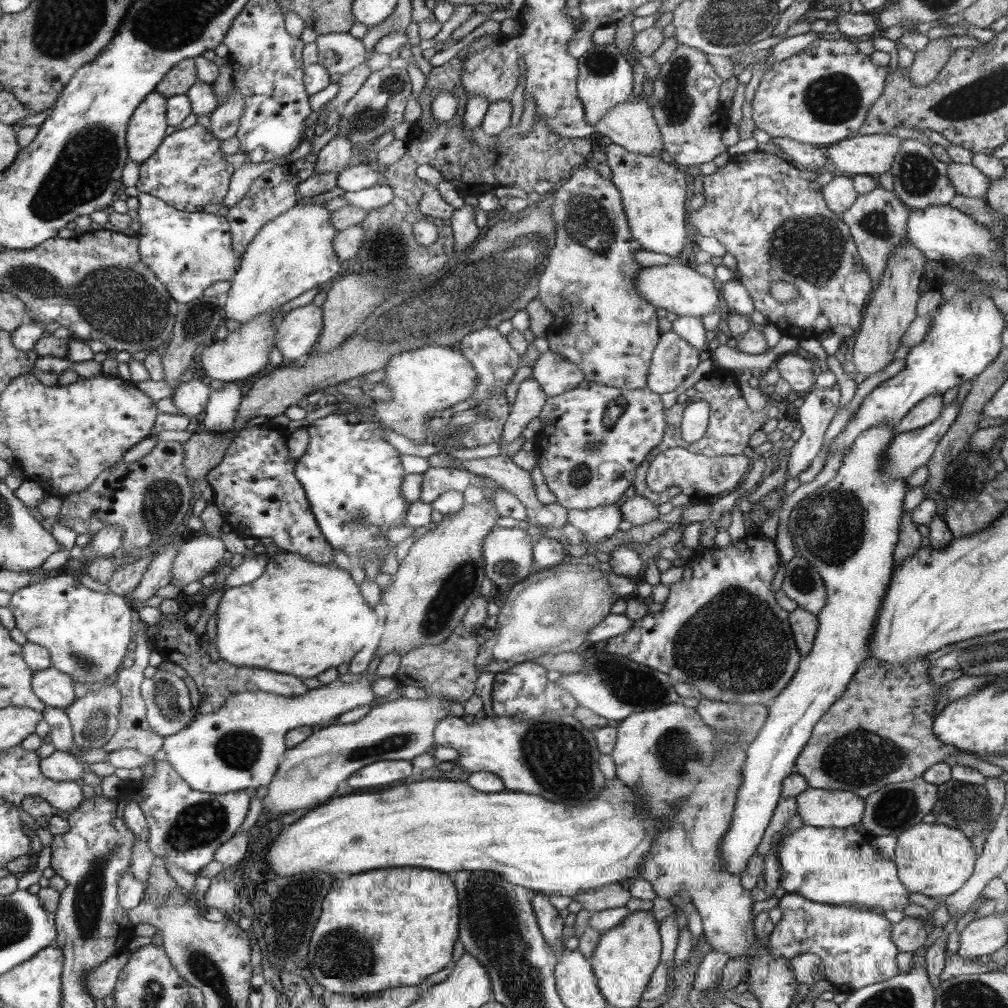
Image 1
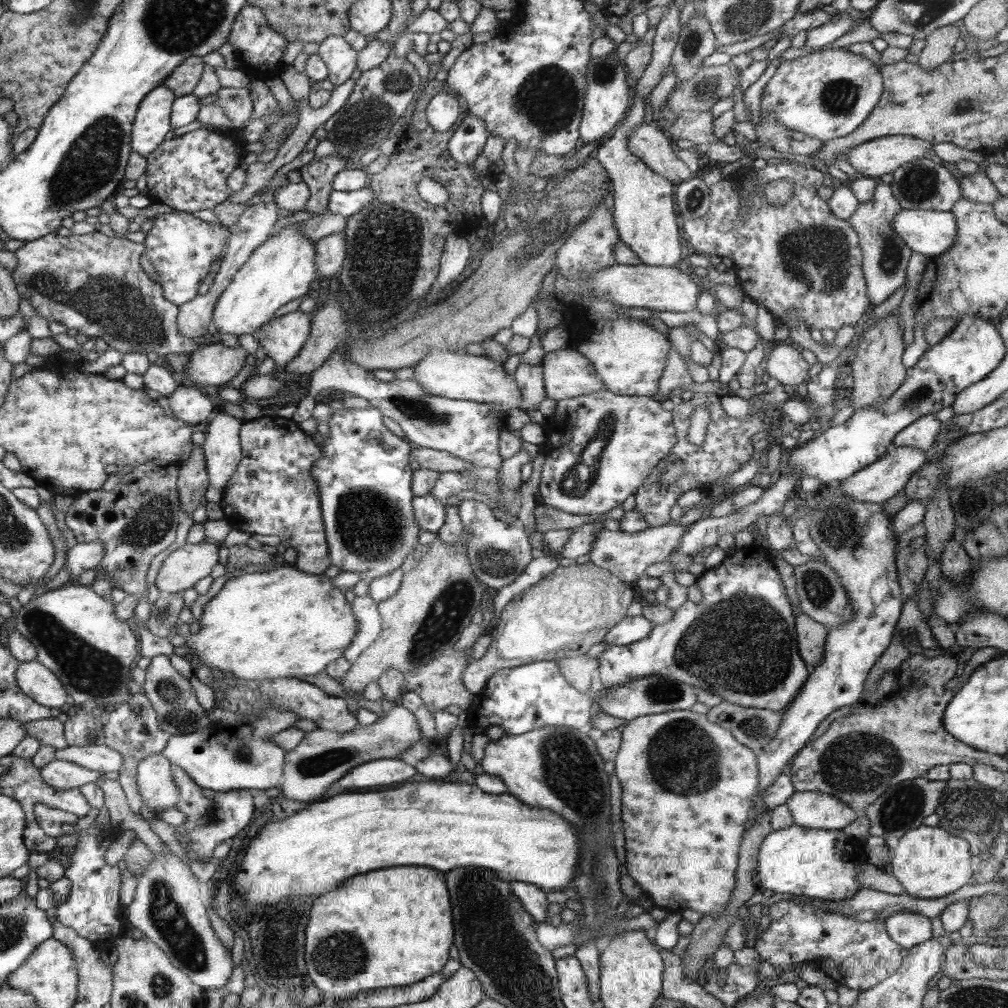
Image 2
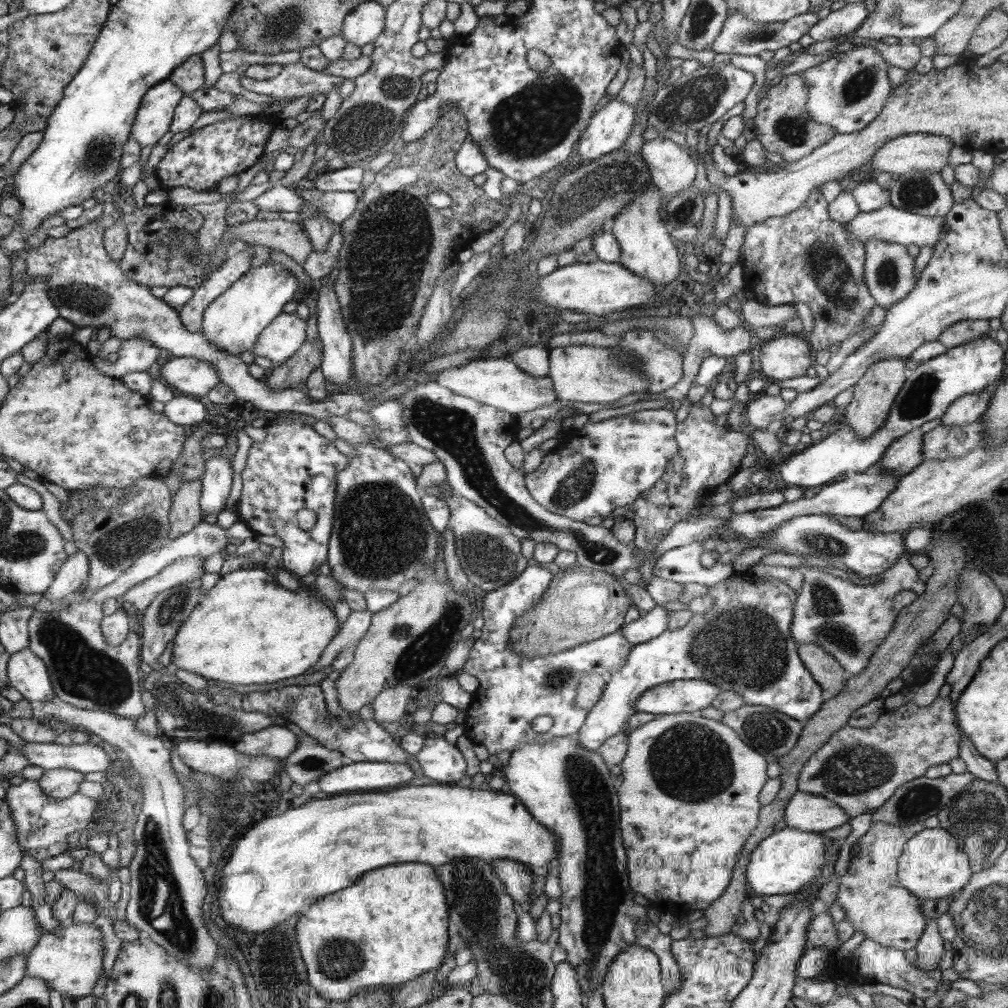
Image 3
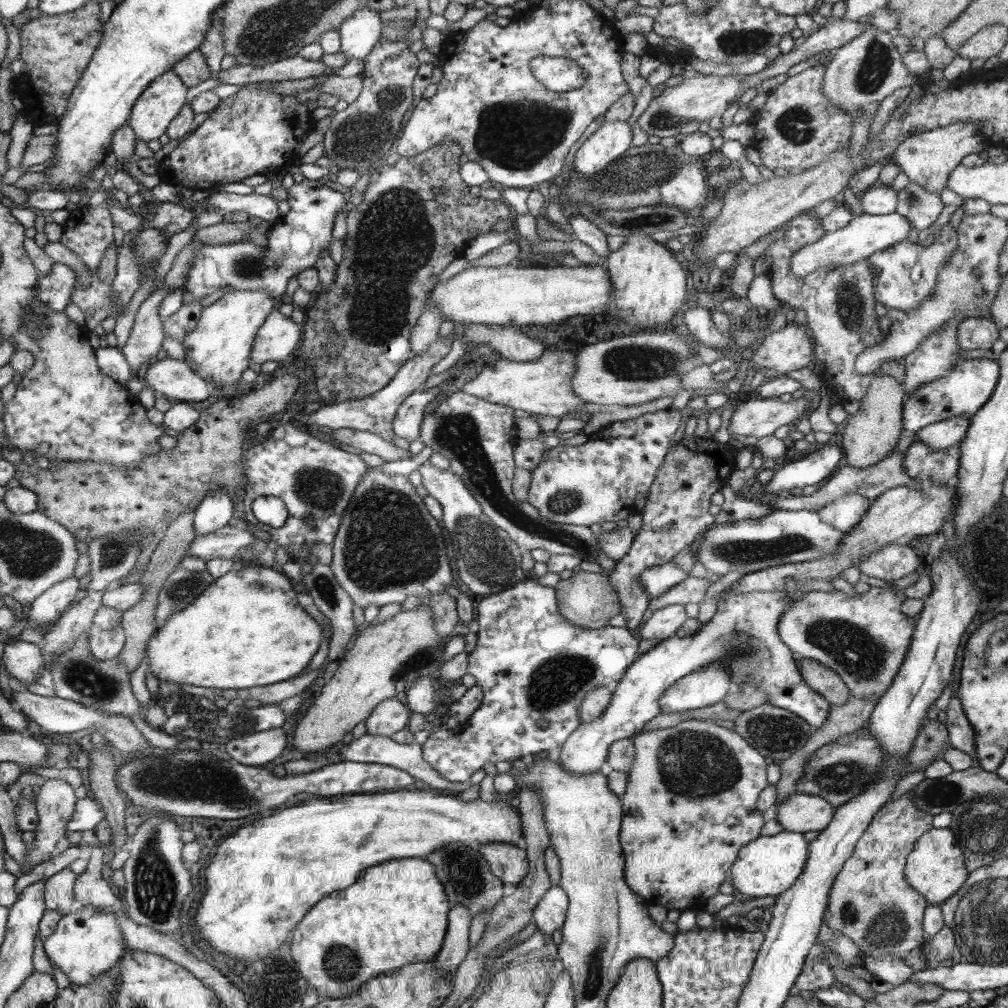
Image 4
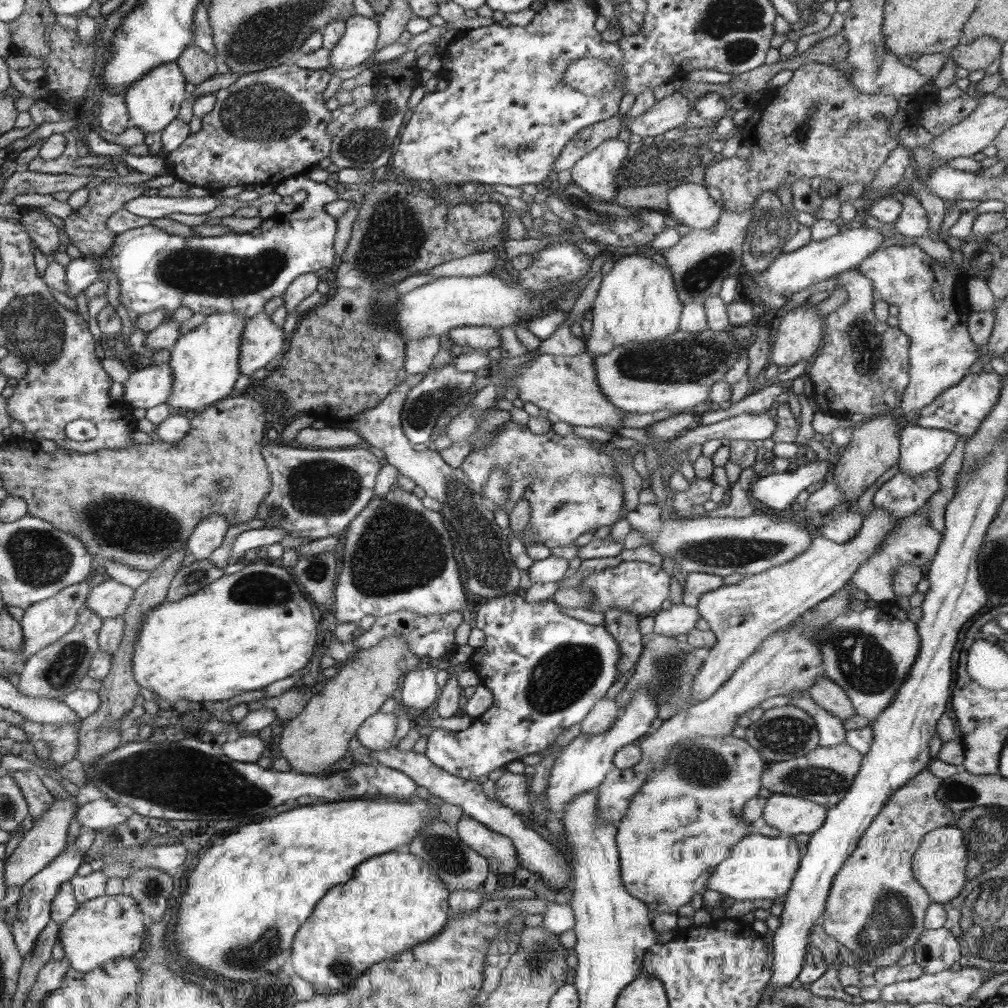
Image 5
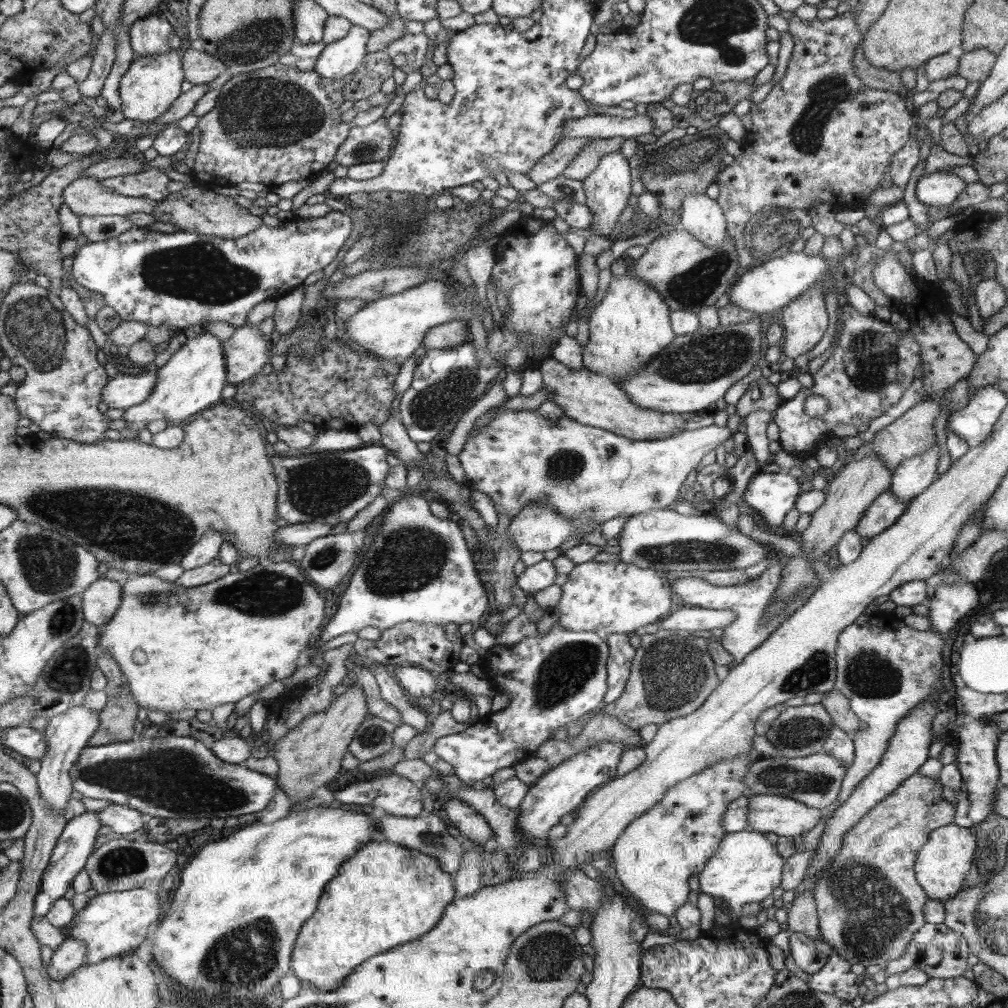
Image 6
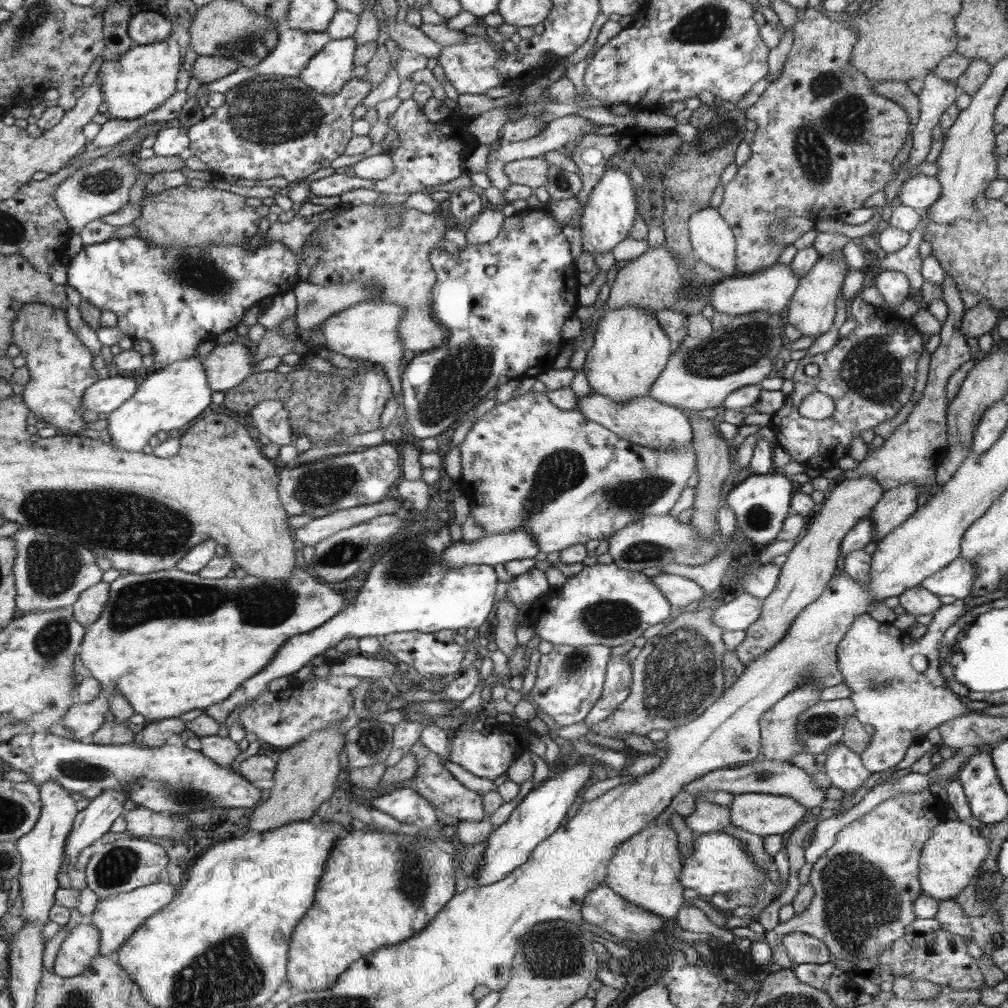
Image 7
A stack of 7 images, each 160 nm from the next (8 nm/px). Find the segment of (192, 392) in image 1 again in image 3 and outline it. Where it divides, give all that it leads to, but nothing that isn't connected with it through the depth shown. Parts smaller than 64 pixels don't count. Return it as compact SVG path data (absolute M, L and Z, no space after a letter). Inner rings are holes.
M176 393L175 397L167 402L163 413L178 426L201 424L206 418L206 407L198 397Z

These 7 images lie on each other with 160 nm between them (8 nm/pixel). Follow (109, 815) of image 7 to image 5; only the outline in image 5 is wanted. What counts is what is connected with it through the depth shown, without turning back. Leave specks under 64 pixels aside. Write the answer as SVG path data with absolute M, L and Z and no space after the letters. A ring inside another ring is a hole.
M69 837L65 852L60 853L52 862L40 870L38 874L35 874L20 887L21 897L16 904L18 909L17 918L11 924L11 931L22 958L29 956L34 949L37 938L44 932L49 921L52 920L53 900L61 889L61 885L73 879L78 879L76 870L80 868L85 854L77 852L77 848L74 846L75 839Z

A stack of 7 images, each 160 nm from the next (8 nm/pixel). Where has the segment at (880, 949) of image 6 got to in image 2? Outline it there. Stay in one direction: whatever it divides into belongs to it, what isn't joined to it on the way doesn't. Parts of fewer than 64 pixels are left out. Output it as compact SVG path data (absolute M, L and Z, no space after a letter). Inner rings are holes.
M908 910L898 911L887 917L885 927L890 938L902 948L911 949L933 937L931 919Z

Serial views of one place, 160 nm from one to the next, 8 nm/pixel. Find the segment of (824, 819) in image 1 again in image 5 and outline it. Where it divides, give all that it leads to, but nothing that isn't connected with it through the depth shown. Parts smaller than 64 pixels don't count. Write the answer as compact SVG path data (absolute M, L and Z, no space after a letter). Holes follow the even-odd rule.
M771 793L766 799L762 818L768 826L793 837L817 831L828 811L825 806L805 798Z

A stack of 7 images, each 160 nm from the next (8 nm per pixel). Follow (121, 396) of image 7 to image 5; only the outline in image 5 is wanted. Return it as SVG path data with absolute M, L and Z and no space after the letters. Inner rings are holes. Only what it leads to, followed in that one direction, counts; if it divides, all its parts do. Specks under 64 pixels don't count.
M158 362L150 366L142 366L129 374L128 381L123 384L123 401L133 408L150 408L162 404L169 397L172 390L172 369L168 363Z

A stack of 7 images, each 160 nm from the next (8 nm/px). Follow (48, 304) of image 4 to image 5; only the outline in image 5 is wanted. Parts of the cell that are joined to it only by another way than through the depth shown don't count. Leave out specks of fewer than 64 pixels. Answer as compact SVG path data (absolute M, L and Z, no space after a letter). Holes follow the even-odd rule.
M304 175L284 180L274 189L284 195L306 190L308 197L292 212L275 212L257 229L244 234L184 238L150 223L127 230L116 236L108 253L82 255L70 261L65 272L68 297L75 297L102 274L109 273L118 276L120 304L139 315L154 311L171 314L185 306L205 315L235 312L248 320L256 317L266 302L282 297L301 274L332 268L337 256L333 245L336 219L324 210L324 205L338 200L343 193L336 193L328 182L316 182ZM104 260L109 262L108 272L103 270L107 265L102 263Z

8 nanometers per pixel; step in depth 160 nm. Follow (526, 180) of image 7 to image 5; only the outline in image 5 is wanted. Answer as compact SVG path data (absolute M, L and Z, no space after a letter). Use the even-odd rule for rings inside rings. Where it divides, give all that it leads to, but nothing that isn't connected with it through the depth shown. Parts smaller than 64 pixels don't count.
M618 113L616 116L605 121L587 126L582 132L576 134L569 144L565 146L564 152L554 165L554 173L562 173L564 170L571 171L572 167L594 150L599 144L611 138L617 138L622 128L624 116Z

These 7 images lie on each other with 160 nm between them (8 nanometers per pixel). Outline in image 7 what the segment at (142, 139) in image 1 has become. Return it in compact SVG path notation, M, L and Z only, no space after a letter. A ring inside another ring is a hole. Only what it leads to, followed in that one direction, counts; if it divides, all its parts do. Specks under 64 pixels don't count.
M174 36L146 46L136 44L129 53L122 54L114 62L104 61L97 78L102 83L102 95L108 105L106 115L112 119L135 119L158 110L172 98L172 94L176 94L176 76L180 72L180 64L180 44Z

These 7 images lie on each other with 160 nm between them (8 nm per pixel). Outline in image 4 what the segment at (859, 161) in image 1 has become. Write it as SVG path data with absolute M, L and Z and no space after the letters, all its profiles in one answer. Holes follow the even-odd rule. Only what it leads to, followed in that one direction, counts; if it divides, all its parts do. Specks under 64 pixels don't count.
M957 122L940 128L927 130L920 134L910 135L899 142L896 151L889 159L898 166L900 172L906 174L911 182L919 184L928 192L941 194L947 187L946 181L954 168L962 164L963 159L970 154L979 154L986 147L978 125L967 122Z

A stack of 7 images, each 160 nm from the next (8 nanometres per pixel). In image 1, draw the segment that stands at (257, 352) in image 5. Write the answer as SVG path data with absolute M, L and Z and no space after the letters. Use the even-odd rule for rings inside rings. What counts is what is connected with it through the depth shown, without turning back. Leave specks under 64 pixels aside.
M313 303L283 314L276 334L276 346L285 363L300 362L314 348L324 328L323 311Z

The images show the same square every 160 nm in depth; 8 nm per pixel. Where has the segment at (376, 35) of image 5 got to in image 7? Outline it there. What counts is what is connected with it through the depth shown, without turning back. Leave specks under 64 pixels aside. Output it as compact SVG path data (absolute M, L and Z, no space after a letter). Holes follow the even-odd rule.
M357 39L330 40L322 51L306 64L299 78L322 95L340 93L354 77Z

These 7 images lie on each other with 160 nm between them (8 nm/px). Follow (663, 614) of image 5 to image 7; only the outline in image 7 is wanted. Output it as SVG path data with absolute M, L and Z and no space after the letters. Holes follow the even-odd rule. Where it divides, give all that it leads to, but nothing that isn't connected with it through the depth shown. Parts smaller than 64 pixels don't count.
M735 592L731 601L722 603L712 613L715 625L721 626L723 631L746 631L761 615L760 600L753 594Z

